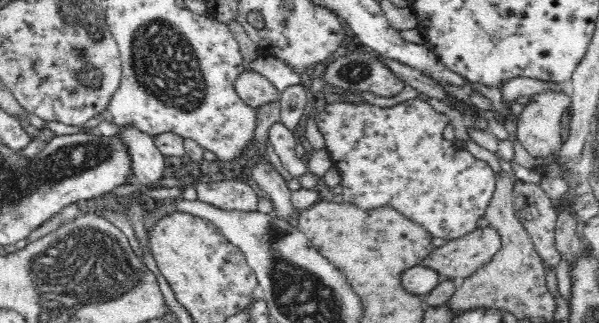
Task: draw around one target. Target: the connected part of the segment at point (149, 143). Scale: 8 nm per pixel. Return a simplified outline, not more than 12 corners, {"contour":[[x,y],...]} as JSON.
{"contour":[[133,128],[128,146],[134,182],[160,189],[169,159],[154,138]]}

